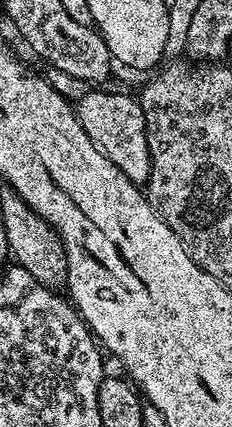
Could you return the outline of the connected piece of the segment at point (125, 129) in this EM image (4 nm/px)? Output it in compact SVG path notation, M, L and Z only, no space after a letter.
M98 87L93 89L96 89L93 93L92 90L83 93L74 105L82 131L90 135L93 143L112 160L114 167L122 171L122 175L126 175L126 179L143 186L152 170L152 156L146 119L142 115L139 100L135 96L127 97L124 93L106 93L98 90L101 89Z

